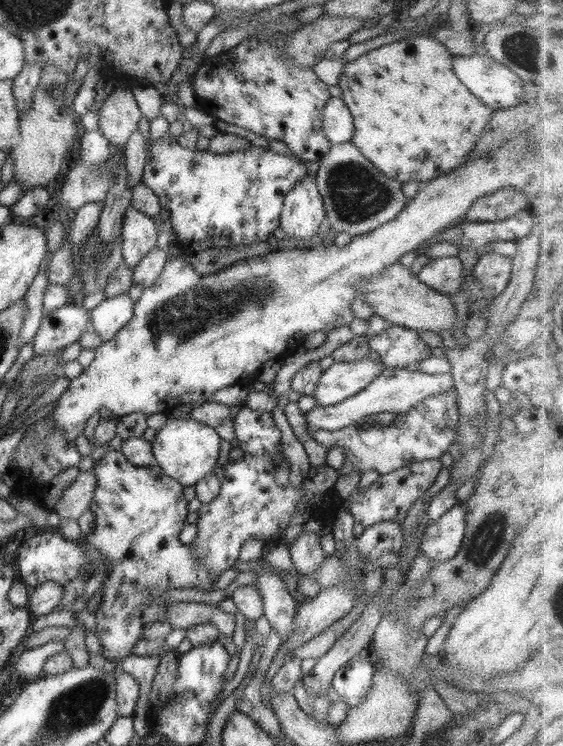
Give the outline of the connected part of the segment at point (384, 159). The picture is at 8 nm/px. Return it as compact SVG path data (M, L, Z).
M425 33L424 35L412 34L405 39L383 45L364 53L344 65L342 76L340 76L337 85L342 89L342 100L350 109L351 115L353 116L354 132L351 142L356 145L356 148L360 151L360 155L370 161L384 176L399 180L402 183L414 180L431 181L444 173L450 172L454 168L460 167L462 162L466 160L466 156L472 152L472 149L475 149L477 140L480 138L480 134L483 134L485 131L484 128L487 127L494 110L482 104L476 96L472 96L472 94L468 92L468 88L466 88L464 84L460 84L460 80L458 80L458 78L454 76L454 72L452 72L453 68L451 64L453 63L453 58L454 55L452 55L440 41L434 40L431 36L428 37Z

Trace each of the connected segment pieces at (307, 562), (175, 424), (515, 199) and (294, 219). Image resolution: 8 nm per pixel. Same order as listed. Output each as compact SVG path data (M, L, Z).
M306 527L289 546L292 562L300 575L312 577L326 558L320 546L320 537Z
M194 419L169 420L156 432L151 442L154 458L157 460L159 473L168 475L182 487L195 486L198 480L212 474L220 454L220 436L216 429L198 423Z
M516 187L496 189L496 192L477 198L466 213L466 220L494 222L506 220L521 210L533 208L531 200Z
M308 175L296 181L292 190L284 195L279 227L297 239L310 240L326 221L325 214L315 177Z

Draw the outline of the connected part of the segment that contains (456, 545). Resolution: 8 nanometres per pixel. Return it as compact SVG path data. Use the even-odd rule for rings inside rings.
M457 504L438 520L427 525L419 538L419 550L425 552L434 564L450 560L460 550L466 529L465 510Z

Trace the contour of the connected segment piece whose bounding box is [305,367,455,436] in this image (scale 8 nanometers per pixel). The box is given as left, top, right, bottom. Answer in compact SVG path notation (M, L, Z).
M386 367L380 376L376 376L373 382L370 382L362 392L356 396L346 398L340 404L334 406L319 406L306 413L306 426L308 435L312 436L314 431L336 431L353 425L363 424L366 418L375 416L381 412L391 412L392 414L405 414L407 410L416 407L416 404L424 402L430 396L436 396L452 390L455 382L450 372L441 372L440 374L426 374L418 371L412 371L409 368L388 368Z

